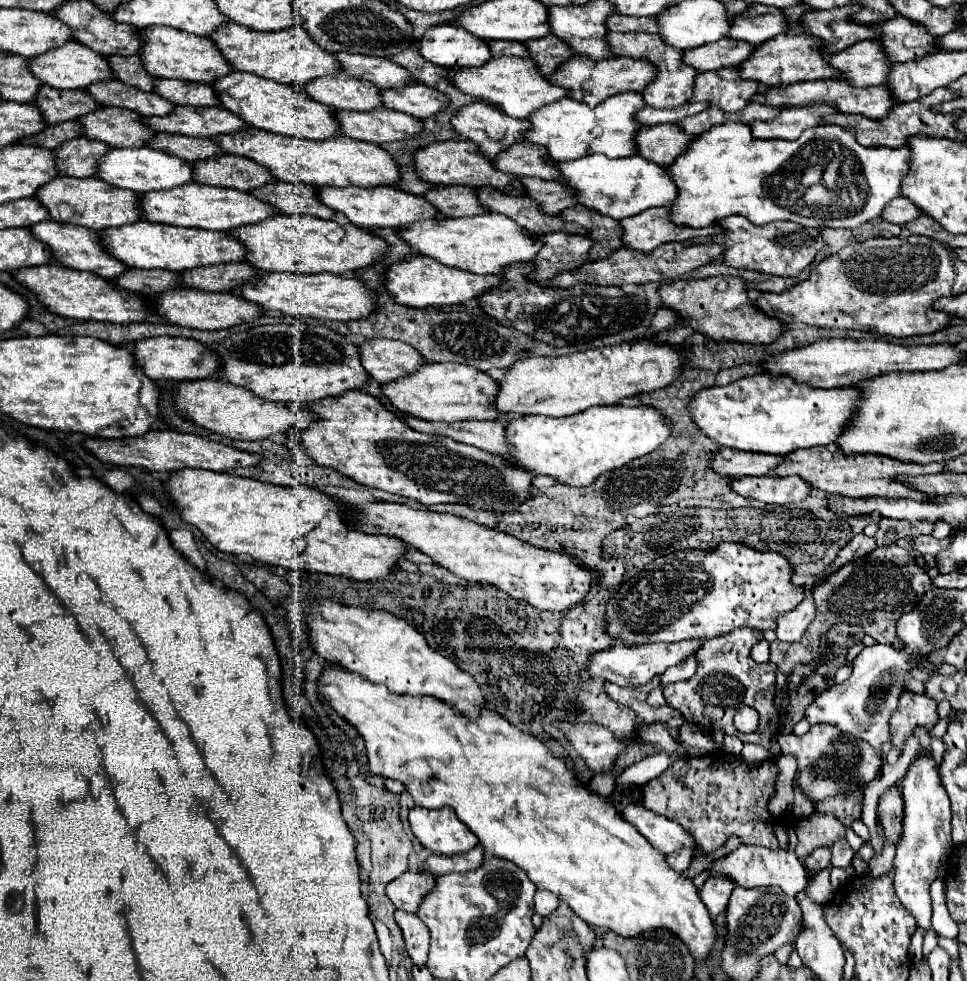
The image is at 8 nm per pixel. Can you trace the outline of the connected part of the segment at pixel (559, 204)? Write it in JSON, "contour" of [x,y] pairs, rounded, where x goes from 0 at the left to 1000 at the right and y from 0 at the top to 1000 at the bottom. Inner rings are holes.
{"contour":[[[538,181],[538,186],[542,192],[546,192],[544,200],[552,204],[560,216],[577,218],[577,214],[583,214],[596,208],[592,194],[579,186],[563,186],[554,181]]]}

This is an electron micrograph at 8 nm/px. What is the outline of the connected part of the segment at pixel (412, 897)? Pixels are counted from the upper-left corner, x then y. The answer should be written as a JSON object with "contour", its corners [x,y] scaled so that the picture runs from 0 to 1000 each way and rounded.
{"contour":[[[422,887],[418,889],[418,893],[412,893],[399,903],[399,913],[410,926],[430,930],[434,917],[447,907],[447,901],[451,901],[449,893]]]}

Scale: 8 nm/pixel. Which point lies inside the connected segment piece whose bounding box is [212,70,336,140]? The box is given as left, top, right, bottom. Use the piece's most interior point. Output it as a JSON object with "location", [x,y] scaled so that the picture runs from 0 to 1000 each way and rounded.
{"location":[273,106]}

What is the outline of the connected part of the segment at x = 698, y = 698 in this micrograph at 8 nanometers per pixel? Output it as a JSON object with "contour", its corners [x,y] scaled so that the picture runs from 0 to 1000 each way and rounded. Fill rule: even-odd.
{"contour":[[[761,640],[749,648],[730,652],[720,669],[722,675],[720,687],[714,693],[687,699],[687,712],[691,720],[699,722],[711,736],[722,738],[730,746],[747,744],[749,748],[765,750],[767,756],[788,758],[790,762],[796,762],[796,756],[807,740],[807,728],[800,720],[805,681],[798,675],[784,677],[776,671],[776,661],[786,652],[788,652],[788,644],[778,644],[776,640]],[[767,718],[782,722],[786,728],[786,740],[778,748],[765,748],[757,738],[759,726]]]}

